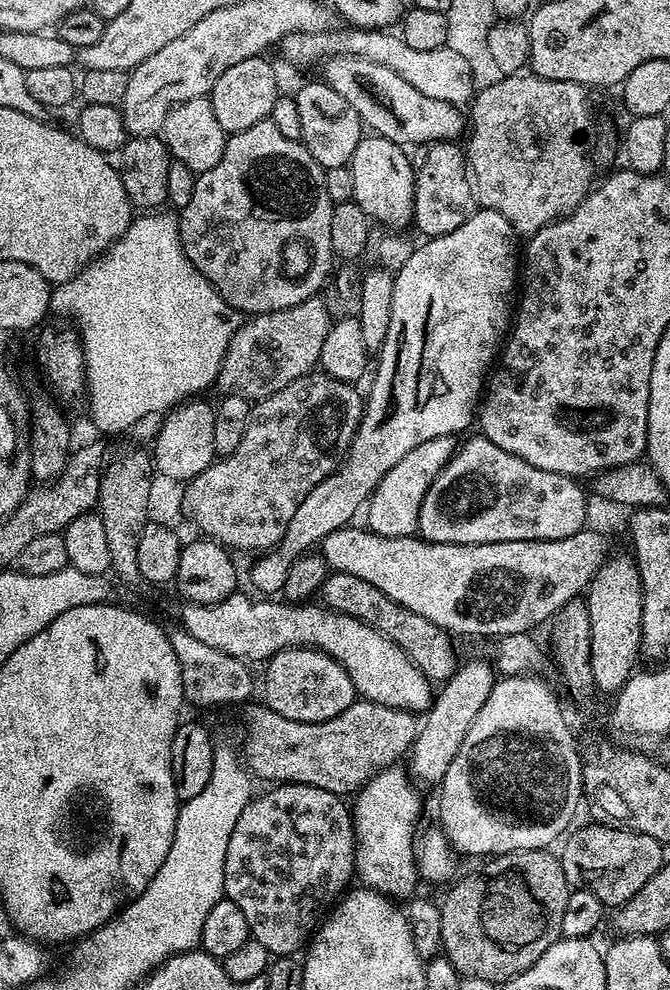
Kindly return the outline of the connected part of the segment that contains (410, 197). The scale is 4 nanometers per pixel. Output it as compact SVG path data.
M375 134L361 135L350 165L354 176L352 200L368 215L369 221L385 224L388 230L404 230L413 223L416 168L401 145Z

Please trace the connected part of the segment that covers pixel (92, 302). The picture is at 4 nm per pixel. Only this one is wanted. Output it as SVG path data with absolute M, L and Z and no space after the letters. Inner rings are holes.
M157 211L155 214L140 214L132 221L132 225L112 243L111 248L103 256L97 256L92 263L86 265L80 273L70 282L58 284L52 288L52 307L53 313L57 312L60 316L69 316L70 319L76 320L74 327L80 333L80 339L84 345L84 378L86 381L86 401L88 400L88 412L92 415L92 420L96 423L96 428L100 432L124 432L127 428L132 428L139 422L143 416L152 416L155 412L159 414L167 413L176 407L185 398L195 397L197 394L204 394L204 391L215 385L216 375L220 373L222 358L230 346L230 338L240 329L242 323L241 313L235 308L229 306L210 286L202 274L186 258L186 254L180 245L180 222L171 211Z

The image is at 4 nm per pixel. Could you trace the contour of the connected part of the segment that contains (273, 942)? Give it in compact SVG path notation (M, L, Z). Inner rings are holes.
M278 784L269 789L269 792L264 792L261 796L259 793L249 802L246 810L242 810L238 822L234 825L234 834L230 834L230 846L226 846L224 895L227 900L234 902L234 906L238 906L238 910L242 910L248 923L251 939L262 942L262 946L266 946L266 950L273 957L290 956L299 953L299 948L301 947L301 951L309 943L310 937L315 933L318 925L328 915L333 905L341 899L345 889L353 883L351 880L354 880L356 866L356 830L352 826L352 813L349 805L341 797L330 794L330 790L322 790L318 786L309 784Z

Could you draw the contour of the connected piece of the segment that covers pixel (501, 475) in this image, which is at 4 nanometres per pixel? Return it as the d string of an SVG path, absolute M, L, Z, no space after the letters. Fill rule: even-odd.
M476 434L473 440L468 440L457 447L456 452L446 462L446 466L436 475L430 490L426 490L426 498L422 502L420 511L420 523L418 532L425 540L431 544L485 544L486 542L510 542L511 540L557 540L558 538L570 538L570 534L580 532L586 527L584 520L588 516L588 500L584 497L584 492L579 488L577 481L570 476L554 474L550 470L538 470L538 466L530 466L522 458L502 450L502 446L494 446L483 434Z

